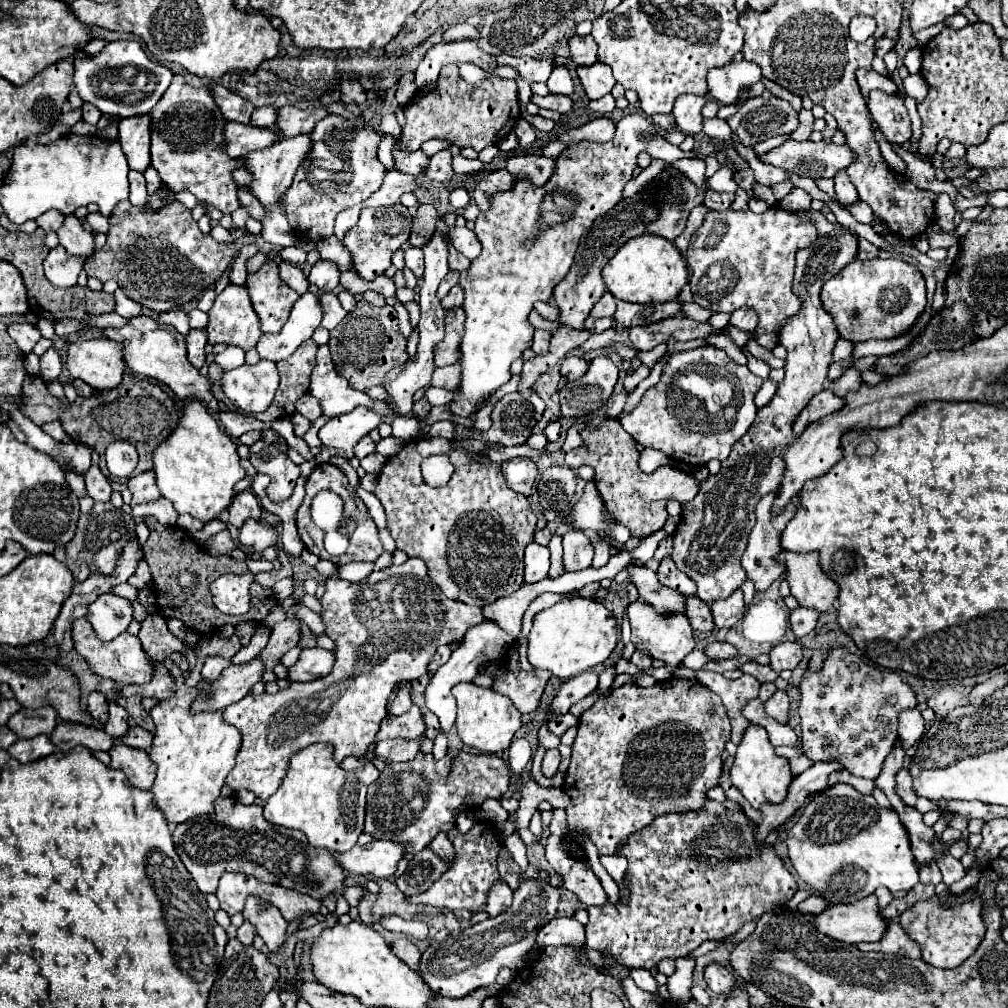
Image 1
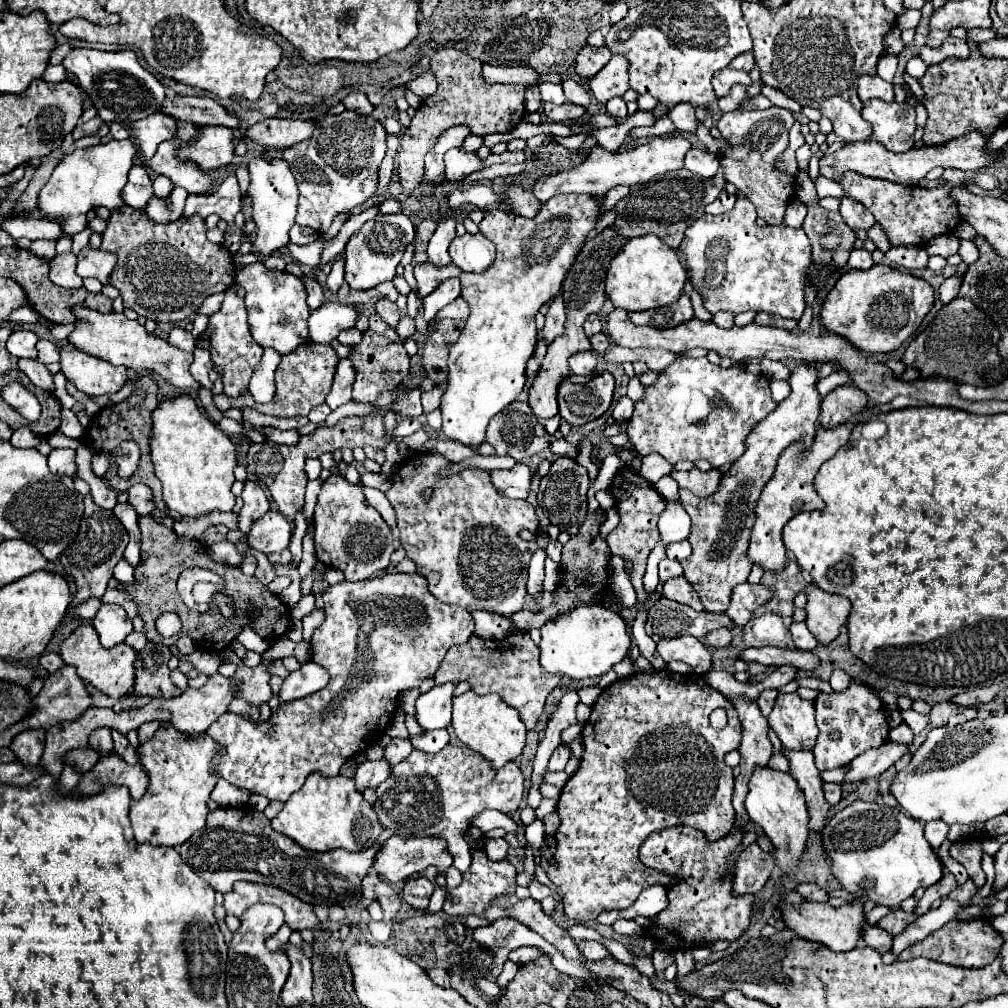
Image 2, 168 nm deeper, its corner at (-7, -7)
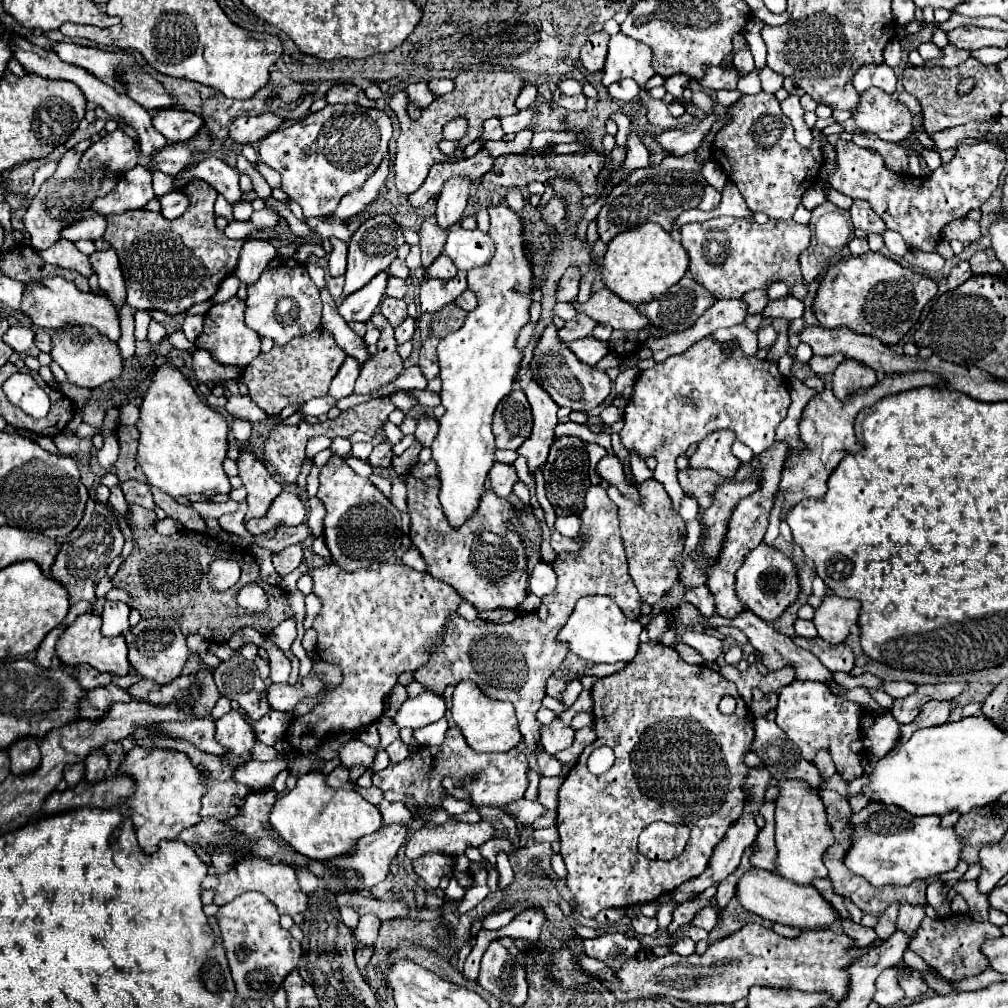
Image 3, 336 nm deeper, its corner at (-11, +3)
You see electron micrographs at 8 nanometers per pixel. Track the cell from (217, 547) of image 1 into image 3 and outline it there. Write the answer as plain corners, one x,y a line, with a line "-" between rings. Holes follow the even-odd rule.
226,500
226,502
194,502
192,508
202,516
202,518
220,518
222,514
230,514
238,510
238,502

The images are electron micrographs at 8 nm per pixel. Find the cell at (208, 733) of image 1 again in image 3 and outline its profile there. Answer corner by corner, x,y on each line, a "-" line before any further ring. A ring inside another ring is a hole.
134,746
120,766
120,772
136,780
136,790
128,798
132,822
136,828
138,844
144,852
158,850
160,840
174,840
186,828
196,826
200,816
200,800
206,794
206,768
192,766
188,754
172,748
144,748

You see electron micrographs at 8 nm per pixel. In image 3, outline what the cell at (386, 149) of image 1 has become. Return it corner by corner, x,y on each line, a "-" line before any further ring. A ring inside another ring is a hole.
310,254
310,260
308,260
308,264
306,264
306,268
308,268
308,272
310,272
310,278
312,278
312,282
322,290
324,286
326,286
326,282
324,282
324,268
322,266
318,266
316,264
316,260
318,260
318,256
316,254

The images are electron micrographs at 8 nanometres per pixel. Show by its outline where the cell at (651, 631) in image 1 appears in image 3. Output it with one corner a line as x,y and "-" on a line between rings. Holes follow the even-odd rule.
686,630
680,634
680,640
694,650
700,652
704,662
716,662
716,658
722,654
722,640
716,636
710,636
706,632
696,632
696,630

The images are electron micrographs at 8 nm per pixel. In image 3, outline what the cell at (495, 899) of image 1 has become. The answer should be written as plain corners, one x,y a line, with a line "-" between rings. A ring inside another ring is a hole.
500,938
492,940
482,956
482,968
478,982
492,992
502,1004
522,1006
526,1002
526,978
522,968
514,968
508,950
500,944

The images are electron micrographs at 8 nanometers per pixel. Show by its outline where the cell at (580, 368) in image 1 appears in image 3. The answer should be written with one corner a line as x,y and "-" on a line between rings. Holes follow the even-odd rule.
594,336
580,338
580,340
572,342
572,344
570,344
570,350
576,354
576,358
578,358
580,362
584,362
584,364
588,364
588,366
596,366
596,362
610,352
610,350
608,350
608,344
596,340

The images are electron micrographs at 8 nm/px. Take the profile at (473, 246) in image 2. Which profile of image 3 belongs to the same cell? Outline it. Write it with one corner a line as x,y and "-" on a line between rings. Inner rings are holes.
478,228
452,230
444,246
444,252
452,258
458,270
472,270
472,268
486,266
492,260
494,250
496,244
492,236

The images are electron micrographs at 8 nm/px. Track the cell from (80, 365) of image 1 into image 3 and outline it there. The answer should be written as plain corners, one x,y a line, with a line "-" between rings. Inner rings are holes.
72,326
68,330
52,332
52,342
54,348
50,356
66,372
70,384
96,388
110,380
120,378
120,374
124,372
124,358
120,356
120,348
114,342
108,342
108,338
104,338
98,330
90,326

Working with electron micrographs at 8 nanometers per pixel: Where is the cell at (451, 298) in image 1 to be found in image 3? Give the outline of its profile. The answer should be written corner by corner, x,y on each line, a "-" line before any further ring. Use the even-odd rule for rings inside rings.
464,290
464,292
456,298
456,304
458,304
460,308
464,308
466,312
470,312
470,310
474,310
474,308
476,308
478,300
476,300
476,296
474,296
470,290

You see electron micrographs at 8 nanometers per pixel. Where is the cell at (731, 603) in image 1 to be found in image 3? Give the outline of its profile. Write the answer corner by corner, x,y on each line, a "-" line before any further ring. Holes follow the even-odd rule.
764,542
748,554
746,562
736,574
736,594
740,602
766,622
778,618
796,600
798,590
800,588
796,580
796,566
790,562
790,558
786,558
784,554
780,554

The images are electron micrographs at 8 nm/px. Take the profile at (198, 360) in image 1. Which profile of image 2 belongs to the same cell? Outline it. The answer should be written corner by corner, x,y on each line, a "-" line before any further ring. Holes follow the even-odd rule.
194,350
194,362
190,366
190,374
194,376
194,380
202,386
202,388
212,388
212,382
208,378
210,370
212,370
214,362
210,360
210,352
208,350

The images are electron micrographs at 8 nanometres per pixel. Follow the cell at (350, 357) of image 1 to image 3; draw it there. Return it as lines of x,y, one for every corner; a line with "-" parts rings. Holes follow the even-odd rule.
372,314
370,318
374,326
382,332
378,340
378,352
370,356
362,368
360,376
356,380
356,394
372,394
378,388
382,388
388,382
394,382
402,372
404,372
404,360
396,352
396,338
394,338
394,328
392,324
380,314

